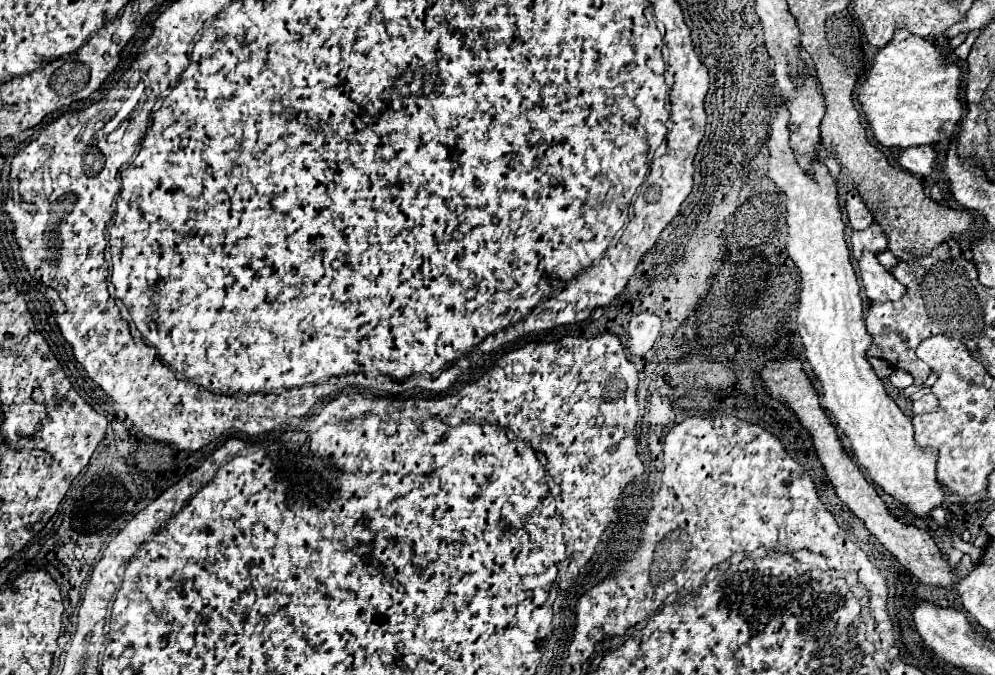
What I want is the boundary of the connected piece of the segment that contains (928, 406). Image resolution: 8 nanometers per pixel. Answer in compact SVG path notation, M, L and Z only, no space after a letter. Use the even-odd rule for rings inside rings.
M926 394L920 400L912 402L912 412L916 412L916 414L920 414L920 412L932 412L932 410L936 410L936 406L940 406L936 402L936 396L934 394Z

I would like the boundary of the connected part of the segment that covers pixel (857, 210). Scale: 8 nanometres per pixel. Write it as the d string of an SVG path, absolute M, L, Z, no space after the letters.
M856 190L846 194L846 210L848 210L848 220L854 230L864 230L874 218L868 206L862 202L860 194Z

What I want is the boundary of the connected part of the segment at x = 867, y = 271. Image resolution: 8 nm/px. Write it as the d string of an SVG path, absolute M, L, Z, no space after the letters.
M864 252L860 258L860 276L864 282L866 296L872 302L888 302L900 300L904 296L904 286L886 270L872 252Z

